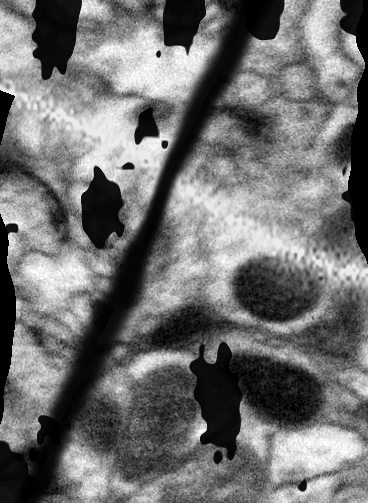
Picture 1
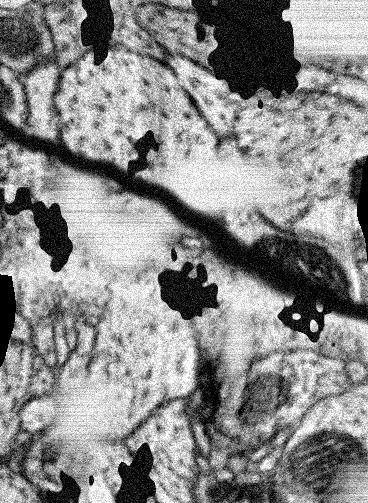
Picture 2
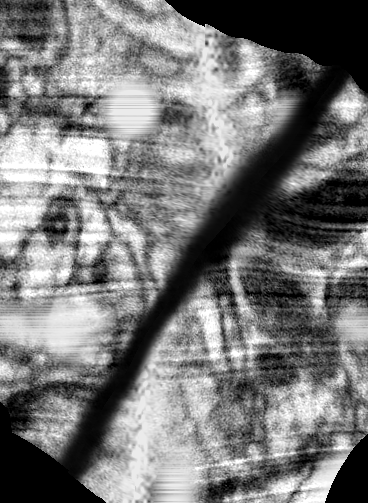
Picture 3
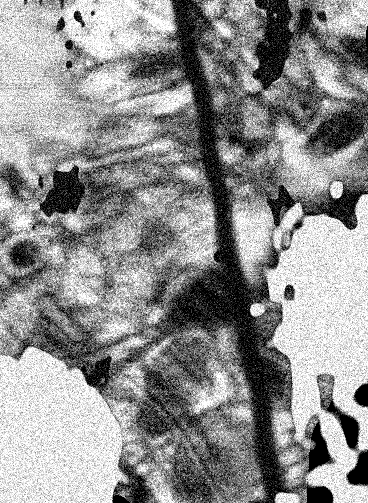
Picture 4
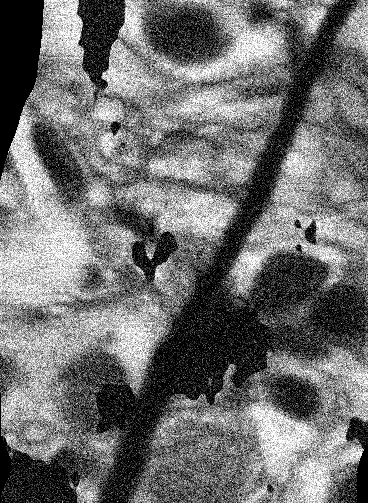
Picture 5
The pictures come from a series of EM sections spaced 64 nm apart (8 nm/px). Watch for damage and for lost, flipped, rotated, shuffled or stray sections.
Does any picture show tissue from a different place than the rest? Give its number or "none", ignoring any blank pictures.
2

